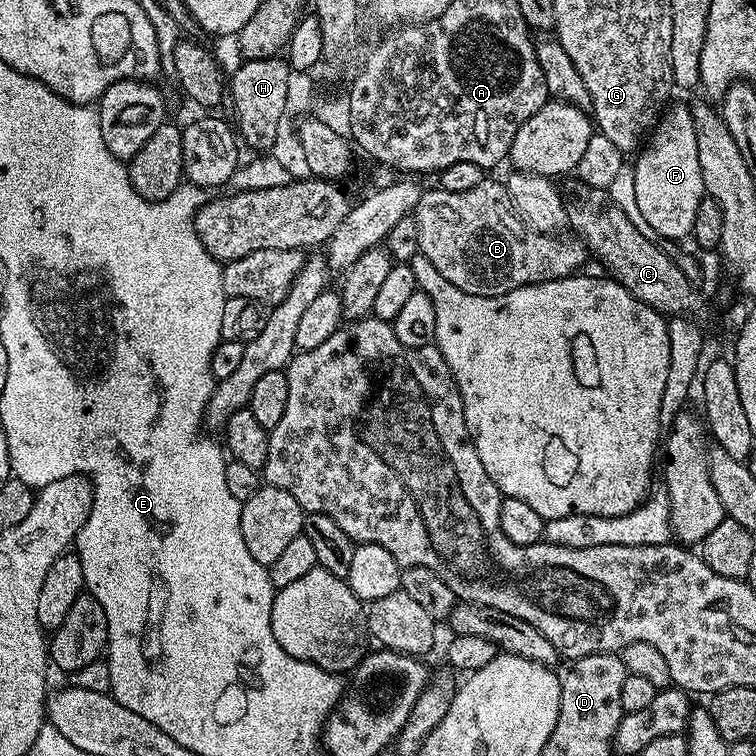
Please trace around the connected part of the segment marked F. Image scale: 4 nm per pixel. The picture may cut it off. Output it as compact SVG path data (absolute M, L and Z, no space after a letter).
M673 103L656 122L634 162L634 192L638 210L659 239L687 239L693 230L698 205L706 195L698 161L697 135L691 107Z

